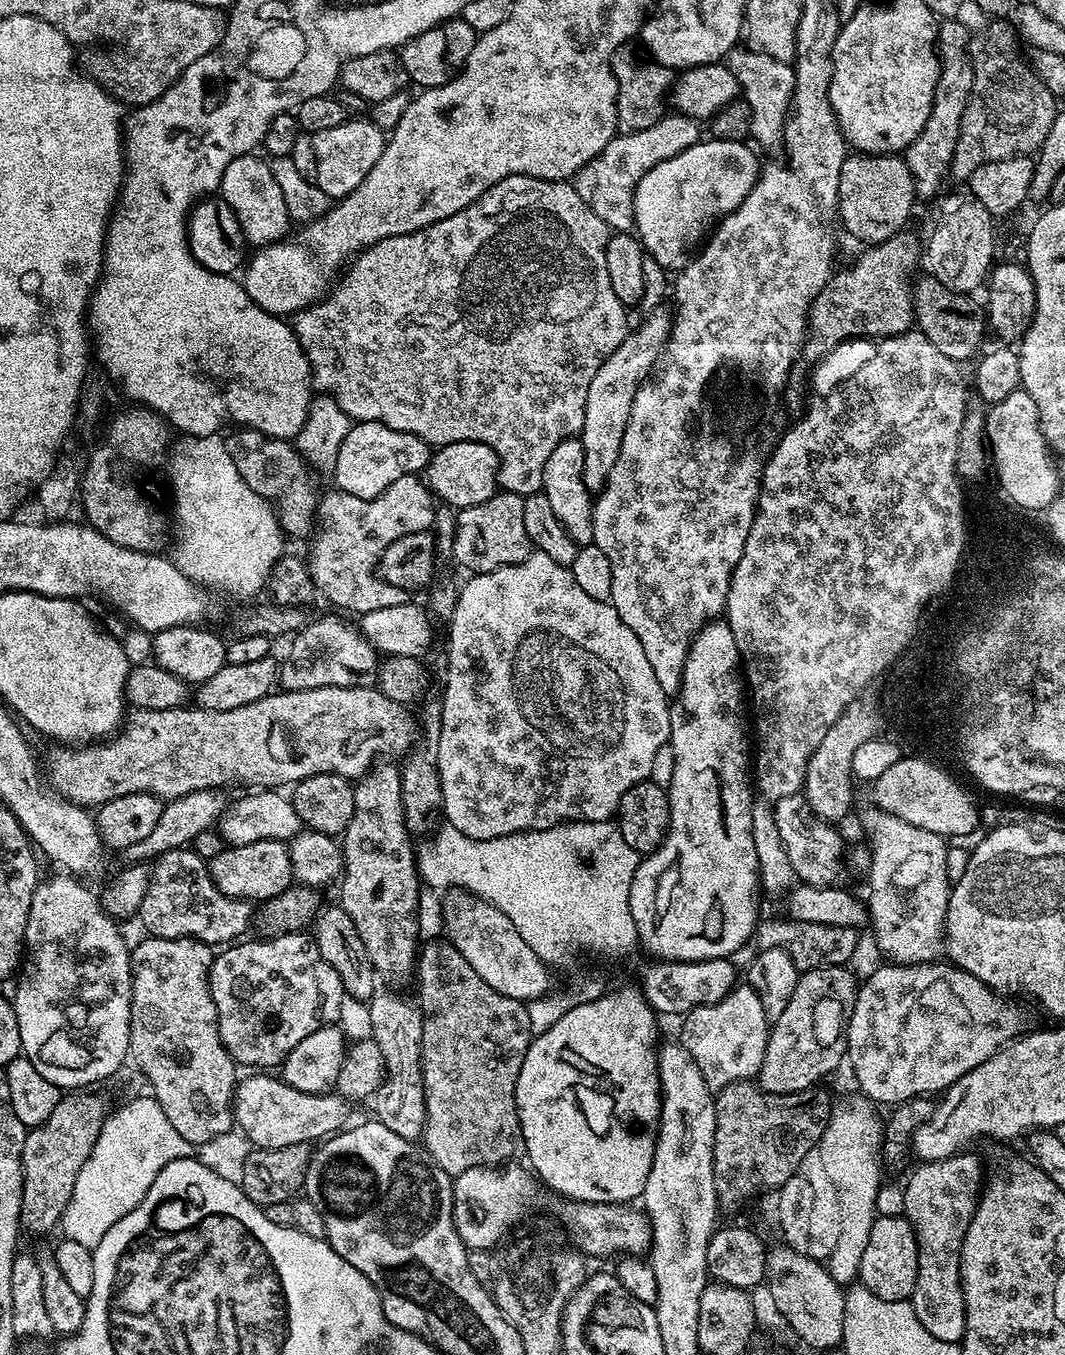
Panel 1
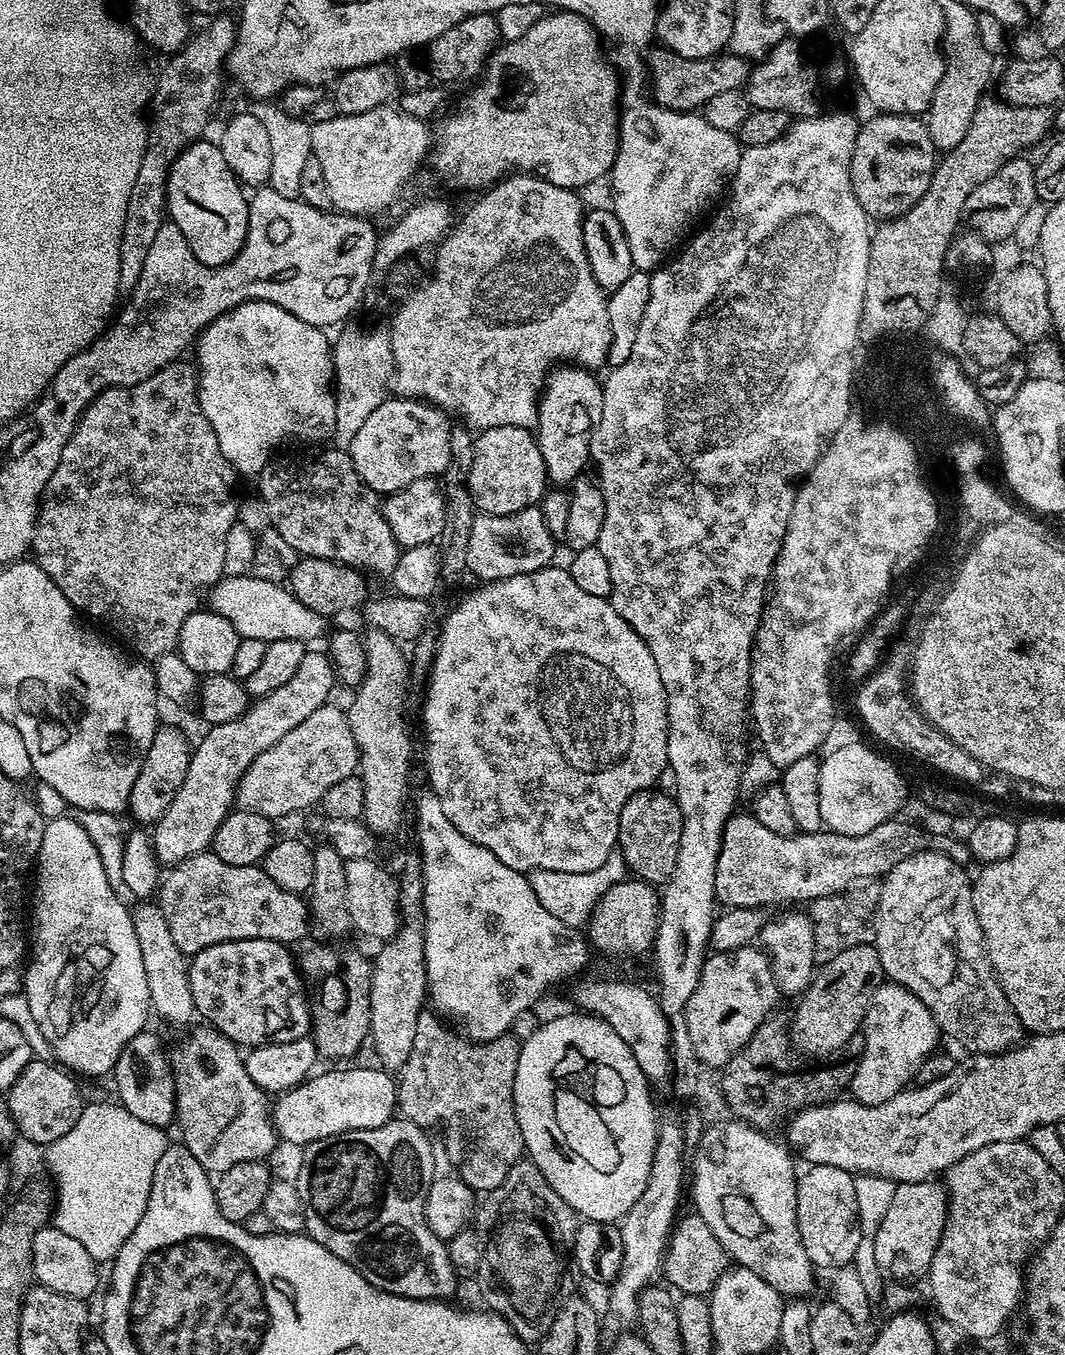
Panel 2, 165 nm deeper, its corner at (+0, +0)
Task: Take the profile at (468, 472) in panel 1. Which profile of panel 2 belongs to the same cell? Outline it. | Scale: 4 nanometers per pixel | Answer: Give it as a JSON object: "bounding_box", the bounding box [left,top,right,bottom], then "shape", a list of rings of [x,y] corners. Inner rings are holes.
{"bounding_box":[468,426,550,514],"shape":[[[494,426],[485,428],[475,437],[474,464],[468,471],[468,489],[472,495],[473,505],[486,514],[514,514],[523,508],[539,505],[550,481],[540,448],[536,444],[535,435],[529,429],[518,426]]]}

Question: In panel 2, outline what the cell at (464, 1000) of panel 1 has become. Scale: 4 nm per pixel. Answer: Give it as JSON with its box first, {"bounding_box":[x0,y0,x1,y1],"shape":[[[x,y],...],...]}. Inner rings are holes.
{"bounding_box":[398,1011,525,1194],"shape":[[[421,1011],[410,1056],[398,1072],[398,1112],[420,1128],[440,1132],[444,1152],[456,1167],[455,1173],[473,1192],[487,1194],[525,1155],[514,1110],[514,1074],[518,1070],[521,1041],[505,1034],[477,1042],[447,1026],[452,1027],[435,1011]]]}

